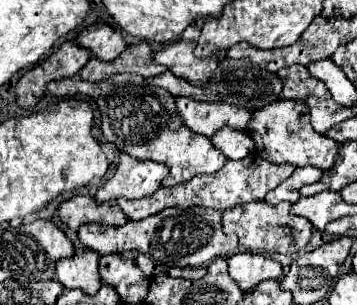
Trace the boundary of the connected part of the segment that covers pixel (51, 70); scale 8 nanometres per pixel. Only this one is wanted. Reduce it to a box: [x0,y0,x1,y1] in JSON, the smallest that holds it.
[16,41,92,109]

